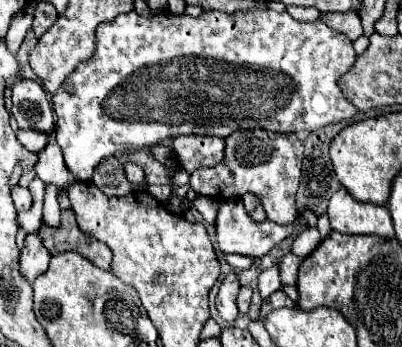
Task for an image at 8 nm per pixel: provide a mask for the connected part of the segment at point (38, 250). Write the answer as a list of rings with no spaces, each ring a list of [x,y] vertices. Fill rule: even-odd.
[[[35,232],[35,234],[27,236],[25,246],[21,250],[21,258],[19,258],[21,276],[27,282],[35,282],[35,278],[47,270],[49,258],[51,258],[51,254],[45,250],[39,234]]]

